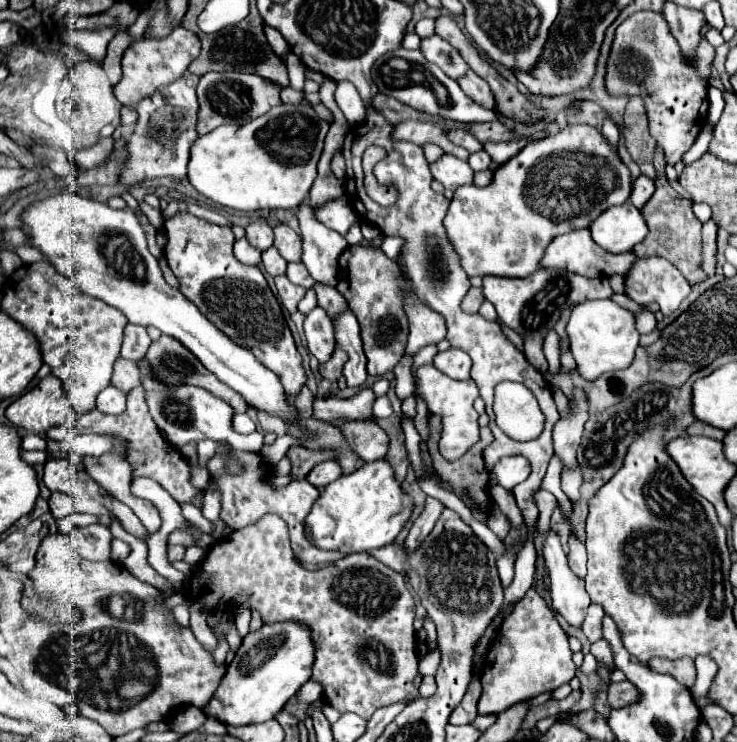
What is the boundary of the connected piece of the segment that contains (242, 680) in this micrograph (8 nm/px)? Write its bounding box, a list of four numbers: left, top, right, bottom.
[202,622,314,726]

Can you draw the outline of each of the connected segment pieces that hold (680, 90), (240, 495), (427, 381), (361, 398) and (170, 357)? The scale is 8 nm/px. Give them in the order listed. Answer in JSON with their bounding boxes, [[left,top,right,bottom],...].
[[606,12,714,166],[208,450,344,564],[418,364,480,460],[314,388,376,424],[146,336,248,412]]

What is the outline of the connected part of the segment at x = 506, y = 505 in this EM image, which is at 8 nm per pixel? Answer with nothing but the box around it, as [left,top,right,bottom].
[490,484,524,530]

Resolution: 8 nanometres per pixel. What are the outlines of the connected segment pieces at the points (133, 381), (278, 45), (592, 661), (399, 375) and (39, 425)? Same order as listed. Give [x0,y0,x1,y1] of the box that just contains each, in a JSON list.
[[112,358,140,394],[264,26,289,56],[581,643,596,674],[394,358,414,398],[6,374,70,434]]

